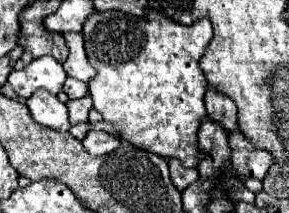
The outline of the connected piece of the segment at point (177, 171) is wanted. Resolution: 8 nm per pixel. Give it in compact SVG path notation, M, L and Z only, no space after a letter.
M169 159L169 169L171 169L171 179L173 179L173 183L175 183L175 187L179 191L183 191L187 185L191 185L193 181L197 181L197 177L199 177L199 173L197 173L195 167L187 169L177 159Z

